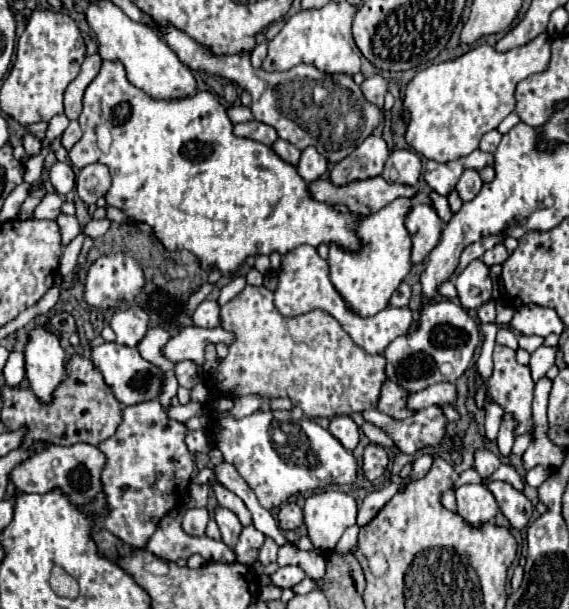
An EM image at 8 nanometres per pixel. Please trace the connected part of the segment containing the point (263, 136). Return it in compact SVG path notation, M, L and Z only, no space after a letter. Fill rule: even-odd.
M244 122L244 124L236 124L234 126L234 134L236 136L242 136L242 138L250 138L250 140L256 140L256 142L262 142L266 146L272 146L278 138L276 130L268 124L262 124L262 122Z

